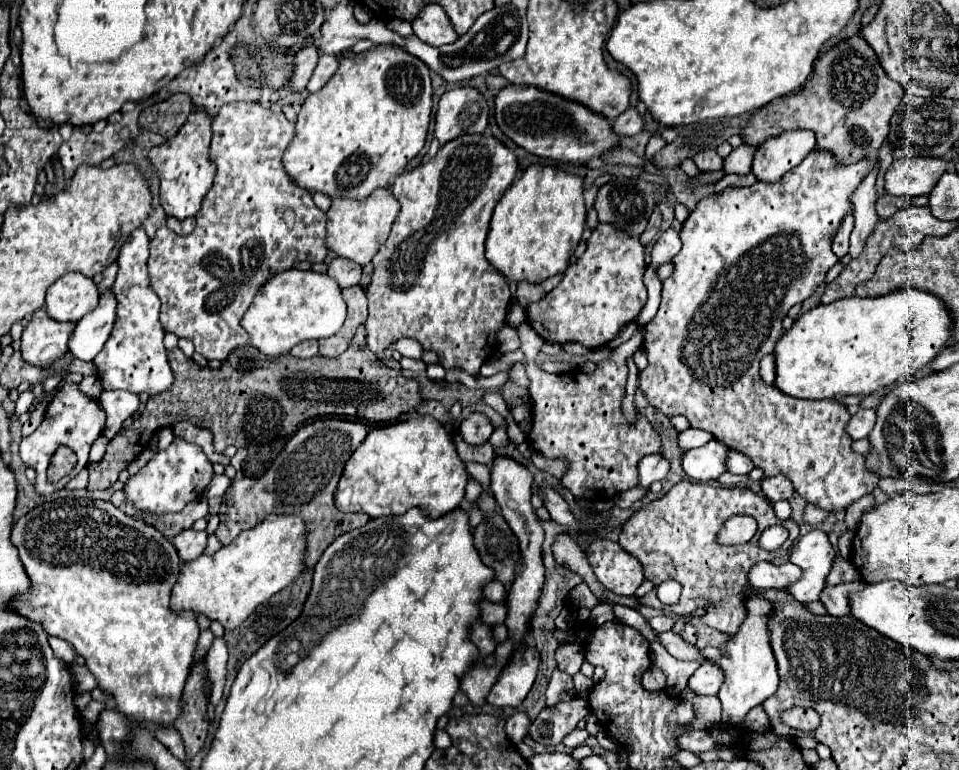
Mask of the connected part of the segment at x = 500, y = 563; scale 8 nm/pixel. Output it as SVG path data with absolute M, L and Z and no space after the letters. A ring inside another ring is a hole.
M467 462L467 472L469 472L471 478L475 478L475 480L479 480L479 482L483 484L483 494L479 496L479 498L481 498L481 510L489 514L489 520L483 522L483 524L479 524L479 526L475 528L475 546L477 546L479 554L481 554L483 562L489 564L489 566L495 570L497 580L503 582L503 584L505 584L505 582L511 582L513 576L515 576L515 566L517 566L517 562L521 560L519 540L517 540L517 536L511 532L511 528L509 528L509 524L503 520L503 516L499 516L499 508L497 508L497 504L495 504L495 500L493 500L493 496L491 496L491 492L489 492L489 478L491 478L489 466L485 466L485 464L481 464L481 462Z

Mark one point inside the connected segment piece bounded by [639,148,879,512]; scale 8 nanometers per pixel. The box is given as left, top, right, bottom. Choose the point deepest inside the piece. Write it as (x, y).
(749, 254)

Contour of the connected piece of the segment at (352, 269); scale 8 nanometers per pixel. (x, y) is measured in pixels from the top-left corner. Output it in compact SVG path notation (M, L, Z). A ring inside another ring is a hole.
M335 258L335 260L329 262L327 274L331 278L335 278L341 288L345 288L345 286L359 284L359 280L361 280L361 266L357 262L353 262L353 260L347 260L347 258Z

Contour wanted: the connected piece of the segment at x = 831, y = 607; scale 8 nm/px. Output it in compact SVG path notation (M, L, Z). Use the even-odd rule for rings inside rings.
M859 578L855 582L845 582L839 586L829 586L821 592L821 602L831 616L849 616L851 614L851 596L861 592L867 584Z

